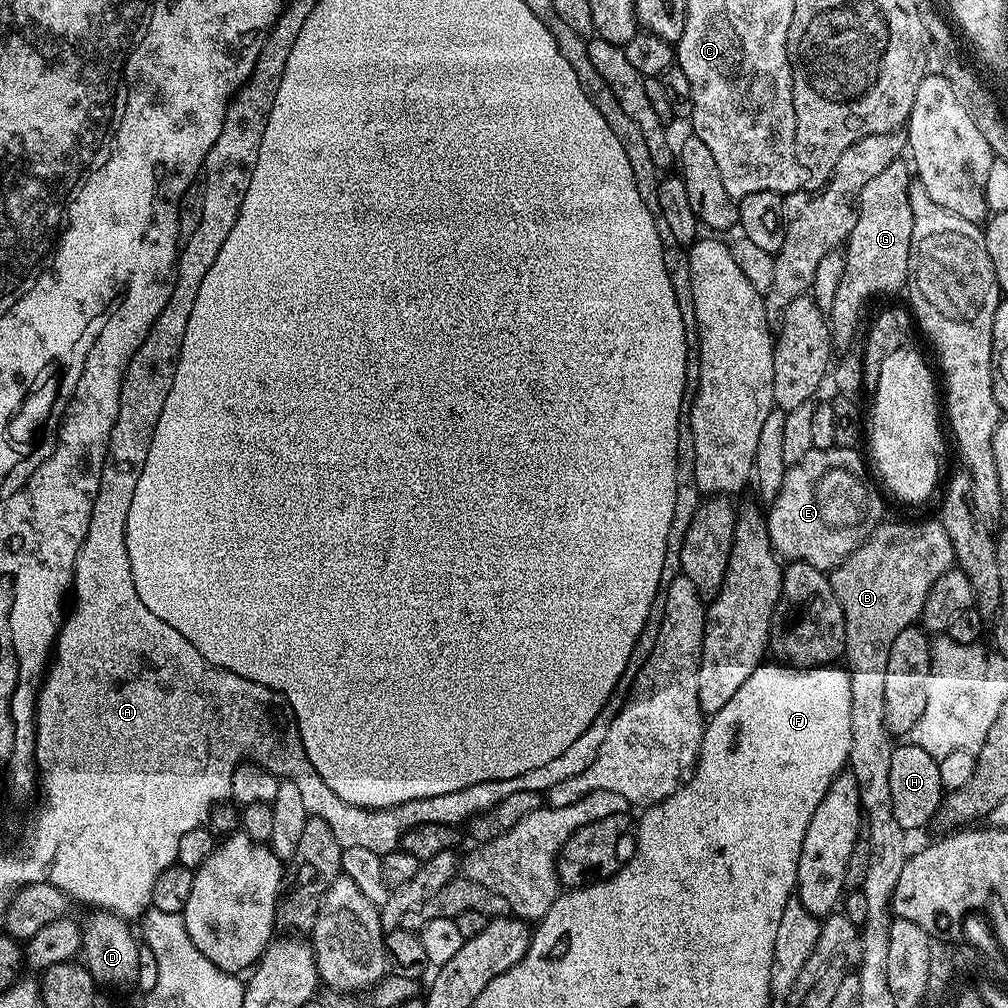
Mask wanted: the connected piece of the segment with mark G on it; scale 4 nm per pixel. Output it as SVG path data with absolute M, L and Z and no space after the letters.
M903 159L895 160L890 162L890 166L886 166L886 170L882 170L882 174L877 174L876 177L870 178L870 182L866 182L866 186L862 186L858 197L858 203L856 205L856 221L854 222L854 230L848 235L846 241L846 251L844 257L846 258L846 270L842 270L842 282L838 282L838 290L834 294L834 306L826 313L826 319L830 325L830 331L832 333L832 342L837 349L848 350L853 347L854 342L852 339L856 336L856 331L860 328L860 319L864 316L864 307L868 304L868 299L871 296L880 296L883 292L896 292L905 287L908 282L908 259L910 258L910 238L912 237L912 231L914 230L914 214L910 210L910 194L908 191L911 190L914 183L914 172L907 163L904 165Z

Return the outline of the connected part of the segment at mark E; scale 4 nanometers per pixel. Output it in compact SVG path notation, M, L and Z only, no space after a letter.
M813 448L810 454L806 454L806 458L802 458L802 462L789 467L778 498L770 502L769 508L772 509L766 512L770 542L785 561L801 560L818 570L831 573L851 552L862 547L880 527L885 519L881 489L872 485L864 469L864 460L858 453L856 448Z

